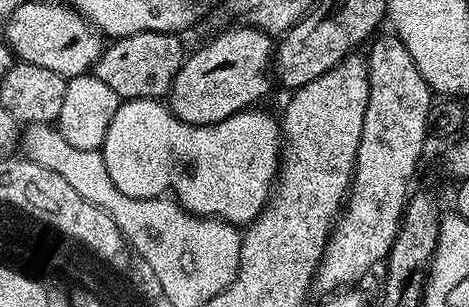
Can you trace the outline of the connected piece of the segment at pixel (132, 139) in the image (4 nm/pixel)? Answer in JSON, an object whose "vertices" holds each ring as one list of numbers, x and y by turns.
{"vertices":[[126,99,115,113,115,117,107,129,105,143,99,149,102,157,105,158,109,180,115,181,115,189,119,189,119,193,127,193,127,197,160,199,170,195,191,215,204,215,215,219,224,219,225,222,234,225,248,225,257,218,257,214,263,210,269,201,273,184,277,181,277,172,281,166,281,153,283,150,283,136,280,122,274,116,272,119,267,112,257,110,261,109,240,111,223,121,219,121,215,125,191,125,187,121,179,121,179,117,175,117,161,99]]}

